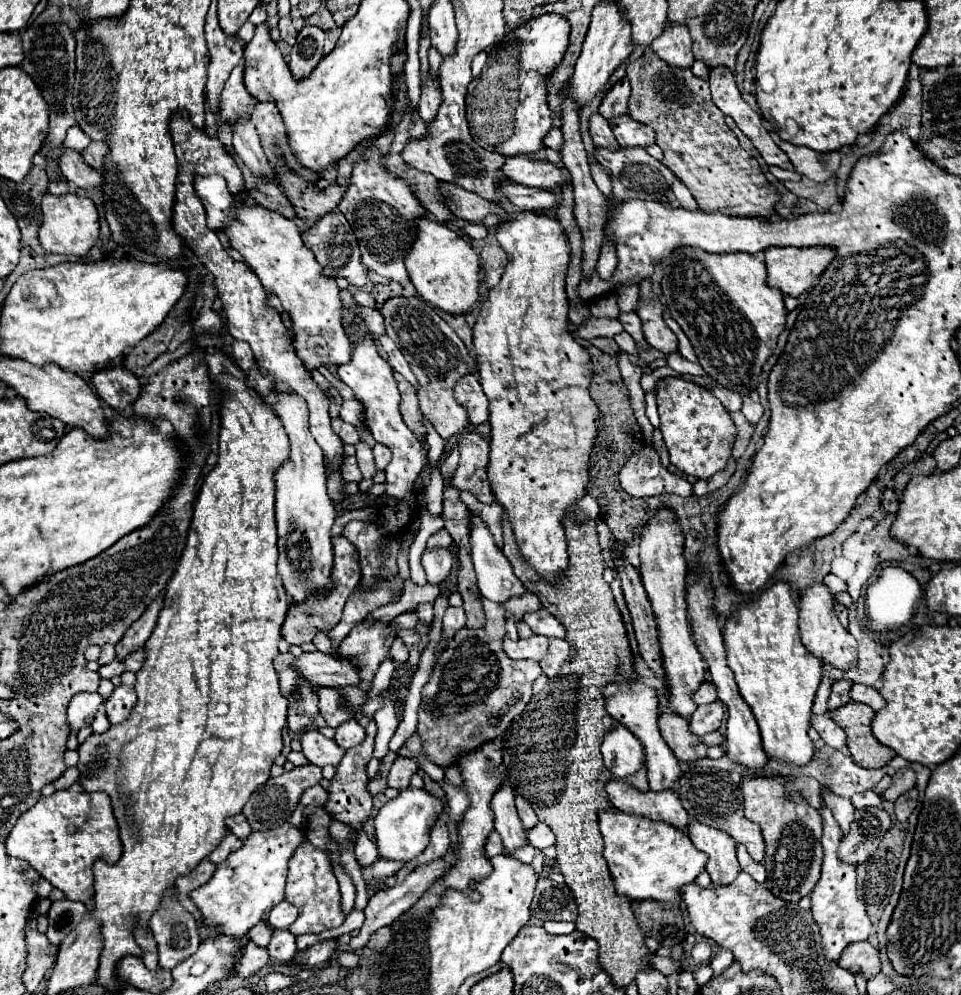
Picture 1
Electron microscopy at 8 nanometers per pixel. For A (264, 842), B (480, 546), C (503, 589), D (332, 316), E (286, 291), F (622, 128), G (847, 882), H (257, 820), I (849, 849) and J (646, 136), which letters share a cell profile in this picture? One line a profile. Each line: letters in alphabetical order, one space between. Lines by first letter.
A
B C
D E
F J
G
H
I

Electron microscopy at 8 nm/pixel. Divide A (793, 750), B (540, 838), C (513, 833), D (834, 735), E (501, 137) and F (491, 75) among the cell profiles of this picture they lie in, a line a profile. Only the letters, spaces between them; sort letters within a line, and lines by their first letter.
A
B
C
D
E F

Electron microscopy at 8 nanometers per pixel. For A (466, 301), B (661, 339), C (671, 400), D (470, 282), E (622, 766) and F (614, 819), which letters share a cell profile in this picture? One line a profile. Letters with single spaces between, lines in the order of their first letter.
A D
B
C
E
F

